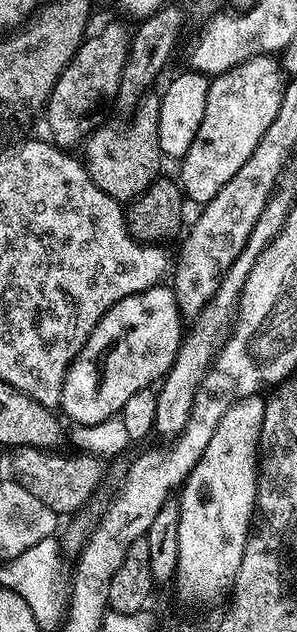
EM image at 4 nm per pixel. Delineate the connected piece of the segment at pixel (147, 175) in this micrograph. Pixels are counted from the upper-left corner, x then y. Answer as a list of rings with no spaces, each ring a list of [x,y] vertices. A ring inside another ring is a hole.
[[[155,94],[144,96],[135,107],[133,115],[124,128],[100,126],[87,137],[85,149],[85,167],[93,182],[105,194],[120,202],[137,199],[155,180],[160,179],[159,163],[165,160],[161,143],[161,125],[163,122],[164,101]]]

